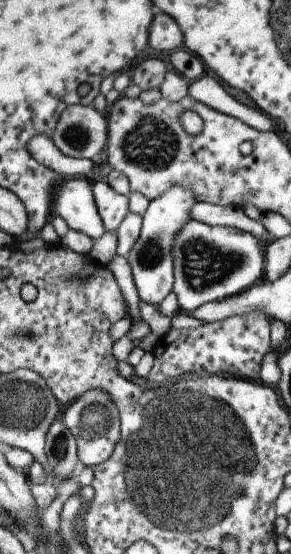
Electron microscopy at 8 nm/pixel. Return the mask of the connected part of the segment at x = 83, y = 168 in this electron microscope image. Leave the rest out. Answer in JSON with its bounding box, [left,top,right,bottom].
[31,136,99,178]

